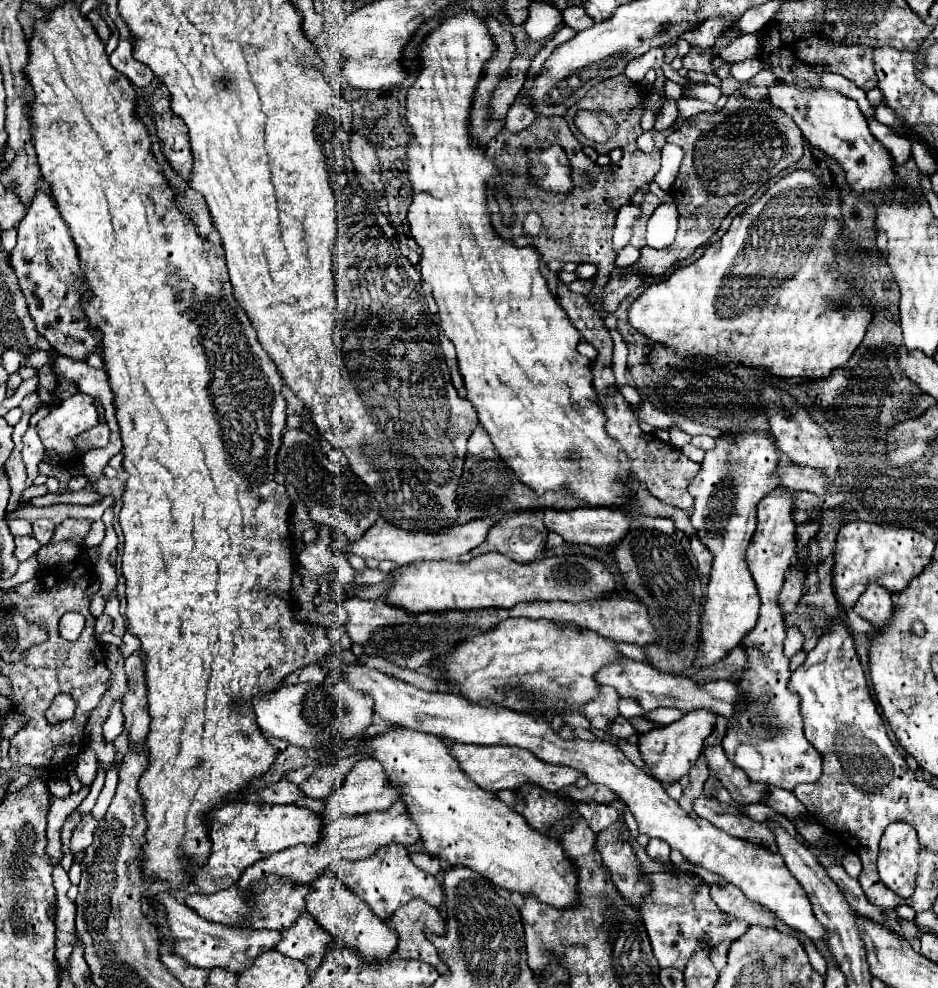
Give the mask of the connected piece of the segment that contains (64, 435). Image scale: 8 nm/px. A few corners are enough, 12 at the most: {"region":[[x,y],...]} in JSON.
{"region":[[89,394],[51,406],[37,424],[45,450],[75,454],[81,432],[99,424]]}

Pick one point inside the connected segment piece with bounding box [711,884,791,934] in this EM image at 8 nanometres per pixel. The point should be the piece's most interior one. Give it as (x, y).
(730, 899)

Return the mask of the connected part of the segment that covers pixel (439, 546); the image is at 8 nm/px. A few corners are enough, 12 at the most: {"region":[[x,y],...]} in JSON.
{"region":[[497,516],[439,534],[379,518],[349,554],[393,560],[457,560],[485,540]]}

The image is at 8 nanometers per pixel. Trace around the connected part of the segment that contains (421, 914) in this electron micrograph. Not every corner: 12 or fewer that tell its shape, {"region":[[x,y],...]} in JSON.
{"region":[[421,900],[387,920],[398,935],[397,954],[445,964],[425,932],[445,934],[441,914]]}

